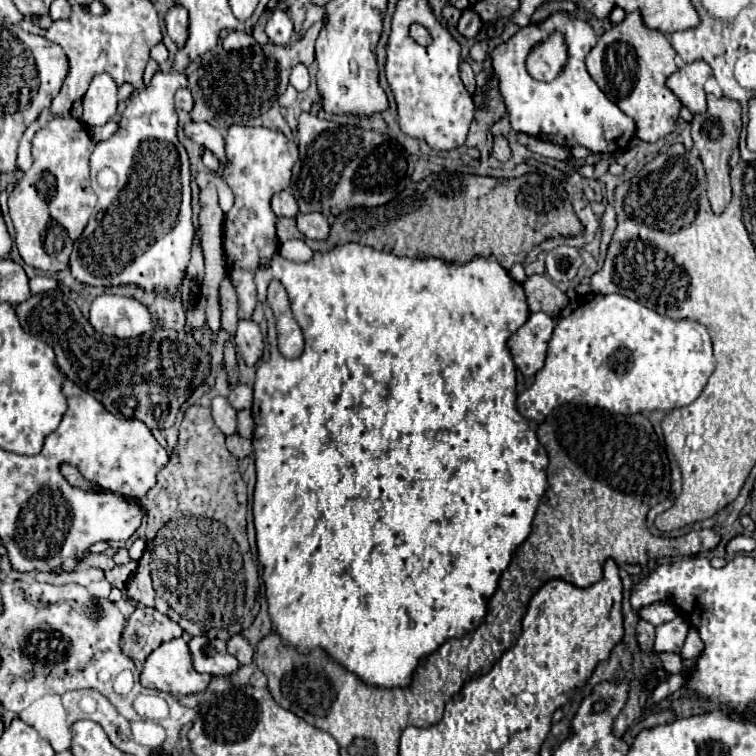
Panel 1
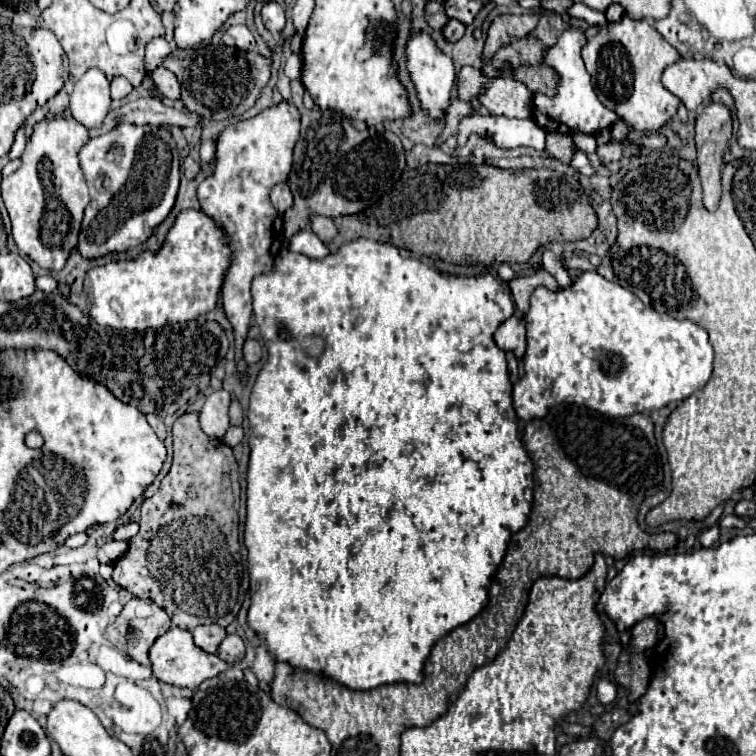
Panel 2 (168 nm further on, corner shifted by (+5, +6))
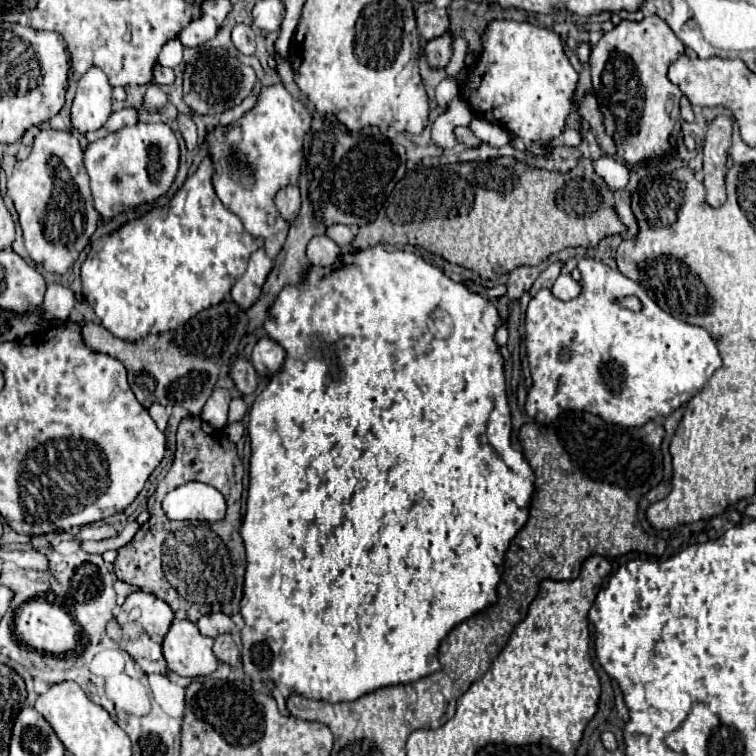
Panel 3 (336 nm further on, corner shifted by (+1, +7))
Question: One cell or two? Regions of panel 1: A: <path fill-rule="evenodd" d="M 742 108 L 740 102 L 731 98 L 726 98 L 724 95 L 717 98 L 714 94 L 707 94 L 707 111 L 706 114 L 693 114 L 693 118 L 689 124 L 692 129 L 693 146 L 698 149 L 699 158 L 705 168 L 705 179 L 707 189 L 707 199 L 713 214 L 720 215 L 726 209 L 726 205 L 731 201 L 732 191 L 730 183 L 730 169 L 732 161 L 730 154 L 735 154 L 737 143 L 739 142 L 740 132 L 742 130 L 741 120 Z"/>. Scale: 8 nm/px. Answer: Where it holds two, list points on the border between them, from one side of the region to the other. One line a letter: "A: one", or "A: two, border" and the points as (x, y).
A: one

